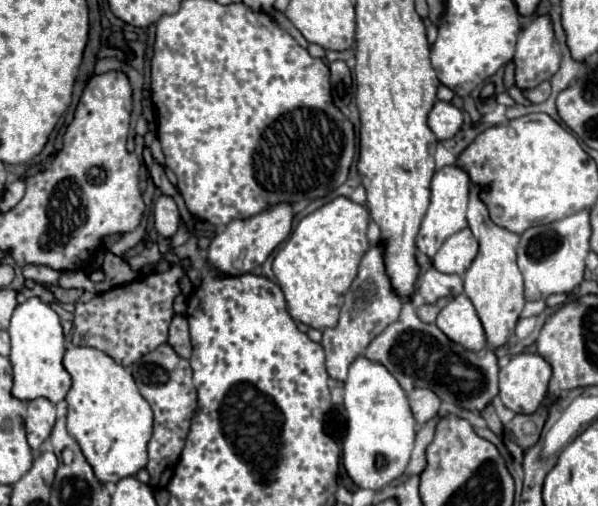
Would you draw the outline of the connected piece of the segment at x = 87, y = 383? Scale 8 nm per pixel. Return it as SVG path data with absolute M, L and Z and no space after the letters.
M91 347L65 351L63 367L73 379L67 401L67 431L77 439L99 481L117 483L147 465L147 441L153 431L153 411L143 401L131 373L107 353Z

